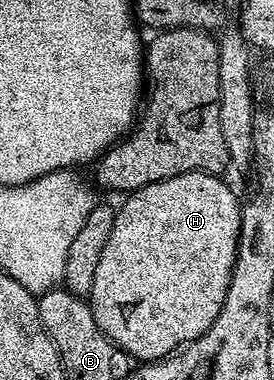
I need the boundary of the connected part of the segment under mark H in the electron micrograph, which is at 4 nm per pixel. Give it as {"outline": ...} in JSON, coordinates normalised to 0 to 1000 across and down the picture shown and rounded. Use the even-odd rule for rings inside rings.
{"outline":[[[686,447],[609,474],[555,479],[482,503],[460,521],[471,524],[442,545],[423,545],[405,621],[391,642],[376,642],[321,745],[318,792],[358,858],[409,900],[526,958],[635,929],[664,905],[745,879],[788,842],[821,797],[850,692],[865,687],[880,532],[807,463],[745,458],[734,447]],[[482,805],[485,839],[427,847]]]}

